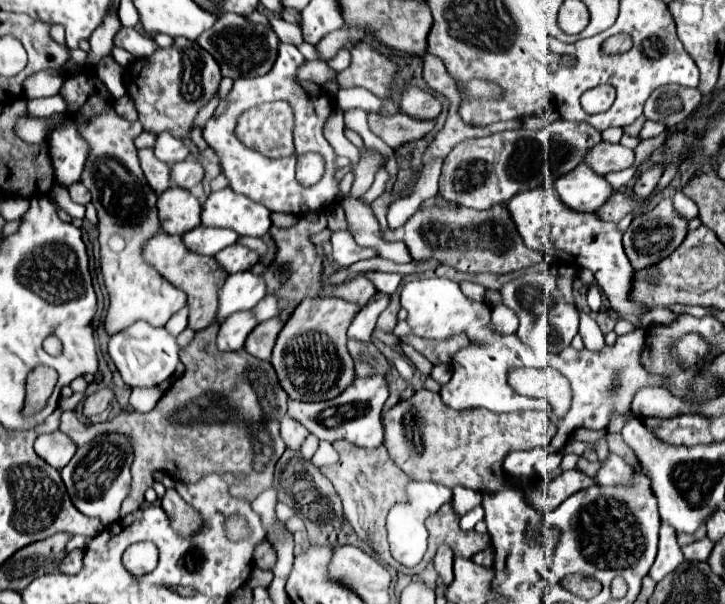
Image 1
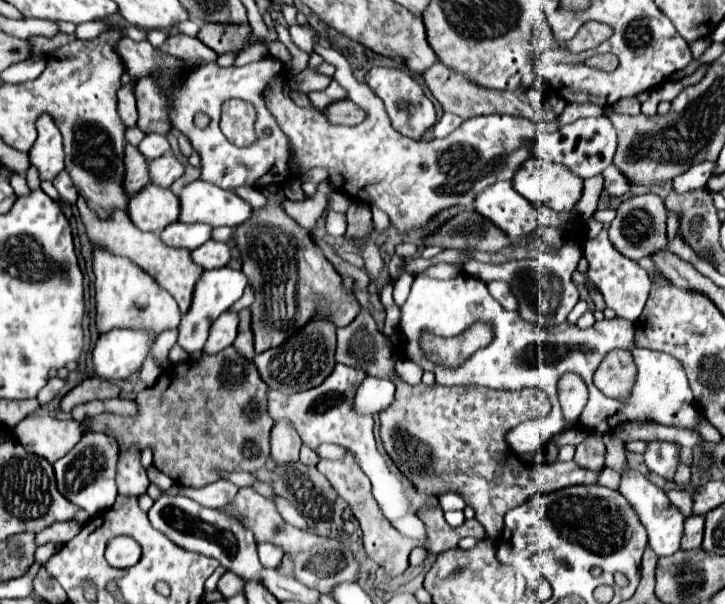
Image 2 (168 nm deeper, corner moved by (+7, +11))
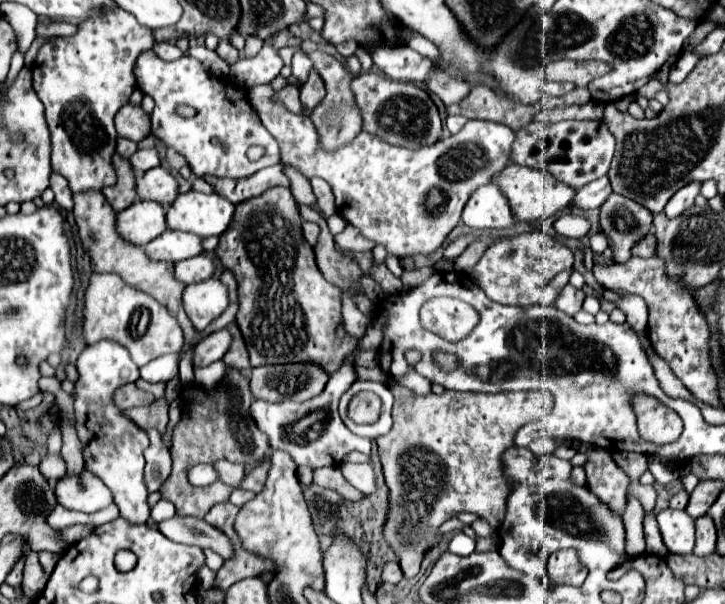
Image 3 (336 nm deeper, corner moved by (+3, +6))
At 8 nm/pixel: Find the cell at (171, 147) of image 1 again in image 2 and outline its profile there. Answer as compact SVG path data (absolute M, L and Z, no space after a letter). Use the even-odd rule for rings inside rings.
M147 134L141 144L139 144L139 150L141 154L147 158L147 160L153 160L153 158L159 158L163 156L165 152L171 150L169 146L169 140L165 134Z

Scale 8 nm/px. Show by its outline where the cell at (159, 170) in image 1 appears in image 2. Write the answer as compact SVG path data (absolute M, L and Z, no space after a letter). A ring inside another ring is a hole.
M125 144L125 190L131 196L133 192L143 190L151 178L149 178L149 162L141 156L137 146Z

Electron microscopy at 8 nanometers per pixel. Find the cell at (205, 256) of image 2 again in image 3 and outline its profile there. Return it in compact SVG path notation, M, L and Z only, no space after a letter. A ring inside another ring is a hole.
M205 253L175 263L175 277L177 277L177 281L181 281L185 285L205 281L213 275L213 271L215 271L215 263Z

